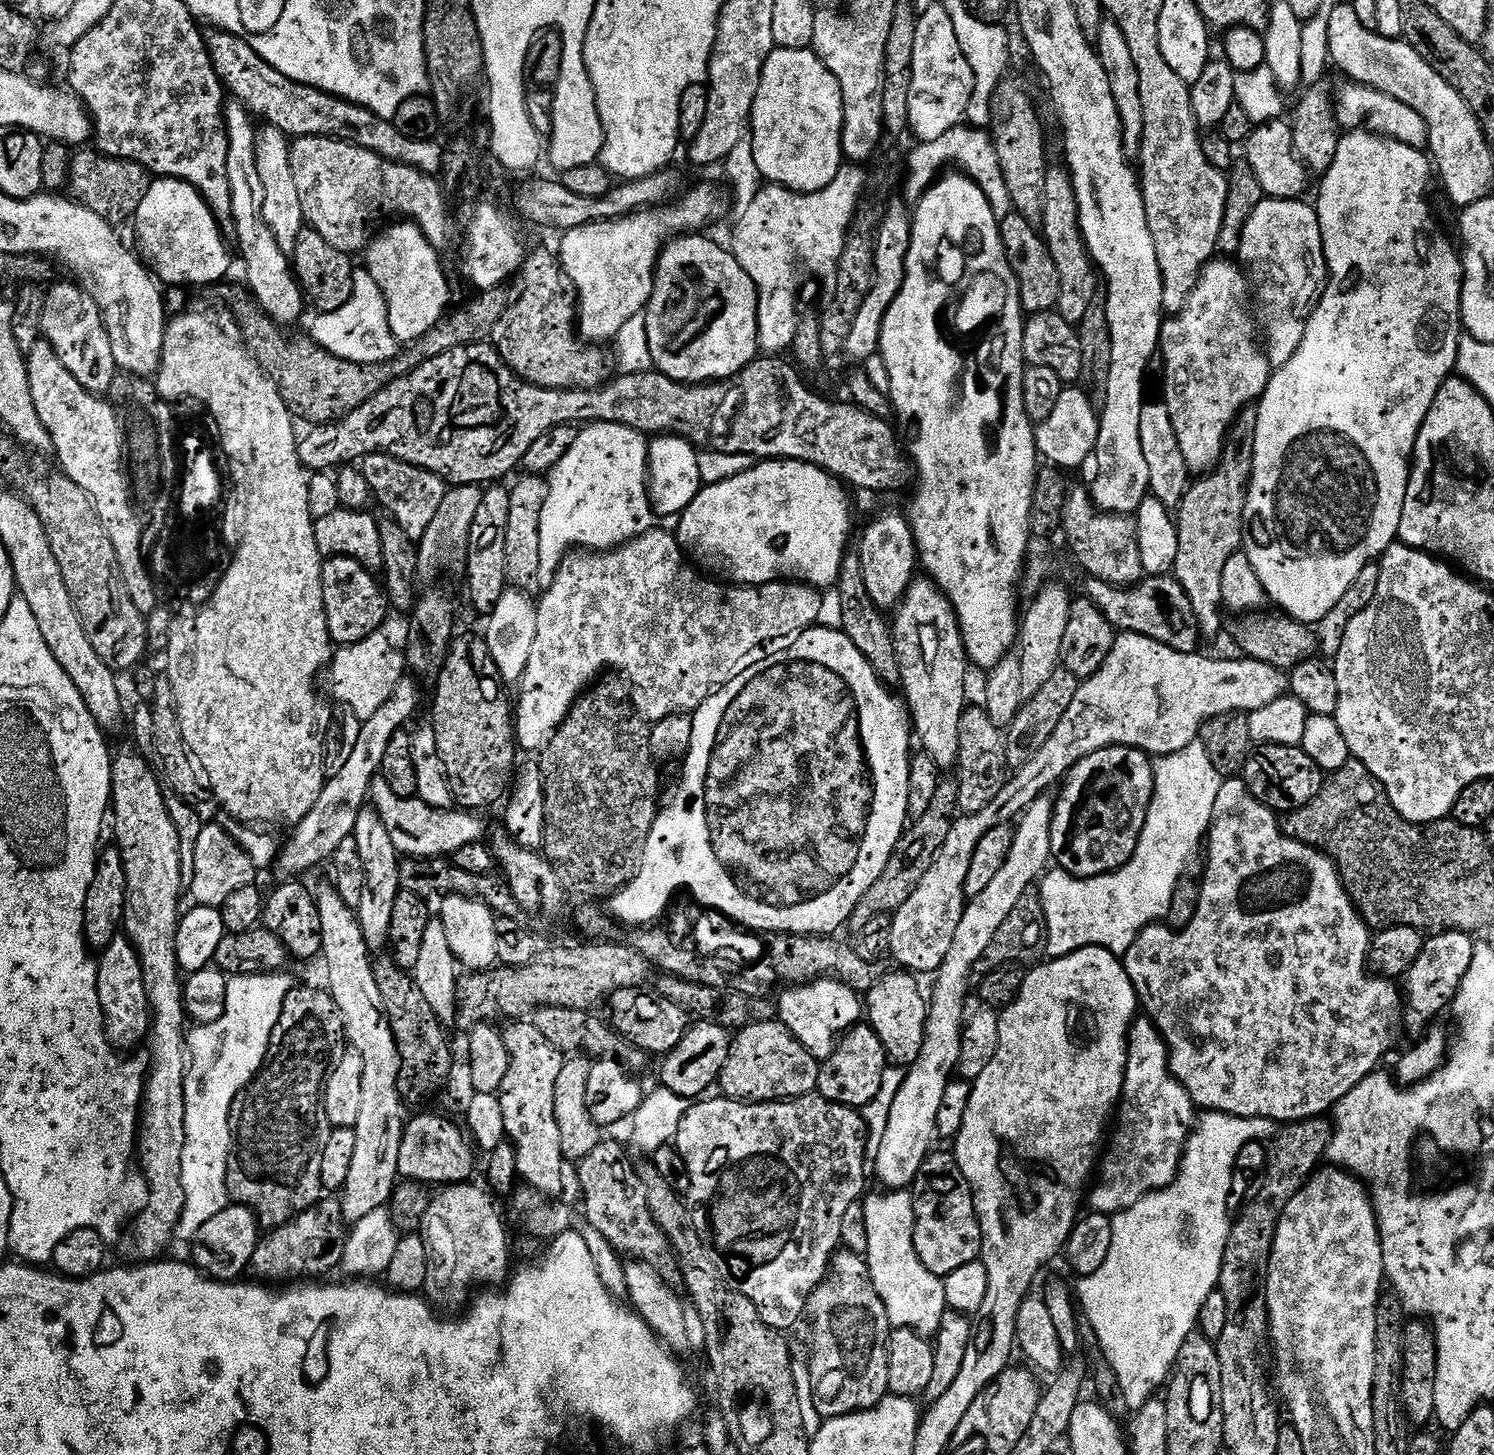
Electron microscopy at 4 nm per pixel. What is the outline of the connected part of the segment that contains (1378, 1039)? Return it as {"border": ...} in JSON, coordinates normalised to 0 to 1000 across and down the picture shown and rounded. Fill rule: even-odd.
{"border":[[[829,535],[825,536],[823,539],[817,538],[815,546],[813,548],[811,565],[809,568],[807,575],[809,595],[806,597],[806,608],[803,610],[803,616],[801,619],[801,627],[799,628],[798,633],[793,636],[793,641],[788,641],[788,643],[781,641],[778,638],[780,636],[778,634],[769,635],[751,658],[751,667],[758,678],[762,692],[765,693],[768,700],[770,701],[772,704],[775,703],[774,696],[778,698],[778,701],[787,700],[788,709],[790,707],[793,707],[788,705],[791,704],[788,701],[794,701],[794,711],[795,712],[801,711],[801,713],[805,715],[805,718],[807,718],[807,730],[809,730],[807,740],[810,740],[811,744],[810,746],[807,746],[807,755],[809,755],[807,761],[806,761],[806,756],[802,757],[802,755],[799,755],[799,751],[796,751],[797,746],[794,746],[794,744],[788,741],[788,738],[783,738],[784,742],[793,748],[796,757],[801,762],[809,766],[819,766],[820,768],[831,767],[833,770],[855,770],[857,774],[861,774],[891,765],[897,755],[900,755],[904,749],[924,733],[924,728],[931,722],[932,717],[937,709],[937,705],[938,707],[938,685],[937,682],[934,682],[934,676],[931,673],[918,674],[916,671],[917,668],[914,665],[914,660],[916,659],[917,638],[906,626],[905,619],[902,618],[902,614],[897,607],[896,601],[892,605],[878,605],[876,597],[872,593],[870,595],[868,589],[863,587],[861,590],[861,605],[850,605],[850,602],[853,601],[850,601],[849,598],[855,595],[854,588],[857,585],[853,586],[853,581],[856,581],[858,577],[858,572],[857,575],[853,563],[855,564],[855,562],[845,555],[843,551],[838,549]],[[767,682],[771,682],[770,690],[774,690],[774,696],[768,690]]]}

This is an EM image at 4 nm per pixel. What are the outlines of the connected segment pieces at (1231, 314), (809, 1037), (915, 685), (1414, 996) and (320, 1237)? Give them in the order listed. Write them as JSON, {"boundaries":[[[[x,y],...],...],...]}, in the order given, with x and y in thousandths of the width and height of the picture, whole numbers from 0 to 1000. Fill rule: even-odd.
{"boundaries":[[[[816,177],[809,179],[793,212],[776,223],[775,247],[782,250],[776,264],[782,282],[780,291],[784,293],[786,310],[790,310],[799,326],[808,325],[817,316],[827,286],[835,278],[841,277],[850,258],[848,247],[844,240],[841,240],[842,223],[839,215],[835,215],[837,196],[832,186],[825,181]]],[[[548,672],[540,676],[528,678],[526,680],[528,682],[521,682],[521,687],[525,690],[525,692],[521,694],[521,703],[526,707],[528,713],[533,718],[535,717],[546,730],[554,729],[557,721],[560,720],[561,713],[572,704],[570,703],[575,698],[576,700],[576,688],[575,690],[564,677],[565,676],[557,672]]],[[[620,398],[618,399],[609,401],[599,419],[600,421],[597,426],[596,438],[602,438],[602,443],[601,447],[596,447],[596,451],[600,454],[600,465],[605,475],[604,481],[609,493],[610,502],[613,509],[616,508],[618,516],[624,522],[627,529],[632,529],[637,525],[638,527],[643,519],[643,489],[645,487],[645,476],[643,474],[643,469],[645,467],[645,462],[643,460],[639,447],[637,445],[639,434],[631,434],[639,433],[635,419],[630,408]],[[616,429],[618,432],[617,444],[612,445],[610,441],[613,438],[613,430]],[[613,447],[617,447],[617,449],[612,449]]],[[[968,639],[954,645],[953,652],[944,663],[940,675],[940,703],[945,707],[954,707],[959,700],[973,689],[979,672],[985,667],[987,660],[987,649],[983,641],[979,639]]],[[[210,829],[205,832],[201,833],[200,836],[193,840],[189,841],[188,844],[183,844],[179,847],[179,849],[172,854],[170,862],[169,863],[169,868],[167,874],[169,874],[171,879],[174,881],[179,881],[177,880],[193,880],[190,881],[198,881],[200,877],[209,877],[206,878],[217,878],[220,874],[224,872],[228,867],[228,860],[226,860],[226,852],[225,855],[225,849],[222,847],[222,838],[217,833],[214,833],[214,830]]]]}

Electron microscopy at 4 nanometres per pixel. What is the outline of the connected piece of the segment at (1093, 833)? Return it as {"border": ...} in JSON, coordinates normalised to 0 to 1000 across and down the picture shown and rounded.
{"border":[[[738,514],[738,516],[730,518],[727,521],[724,521],[722,523],[712,537],[711,541],[712,541],[712,542],[710,544],[710,550],[708,547],[704,556],[704,568],[701,571],[700,583],[703,586],[703,590],[704,588],[707,590],[706,596],[709,597],[709,599],[715,600],[715,601],[718,603],[738,603],[741,602],[742,599],[746,599],[748,597],[751,596],[755,590],[757,590],[758,585],[760,583],[760,576],[762,574],[760,568],[762,564],[761,562],[760,564],[758,562],[758,557],[760,555],[760,542],[758,540],[758,528],[755,526],[755,522],[752,520],[754,519],[752,514]]]}

